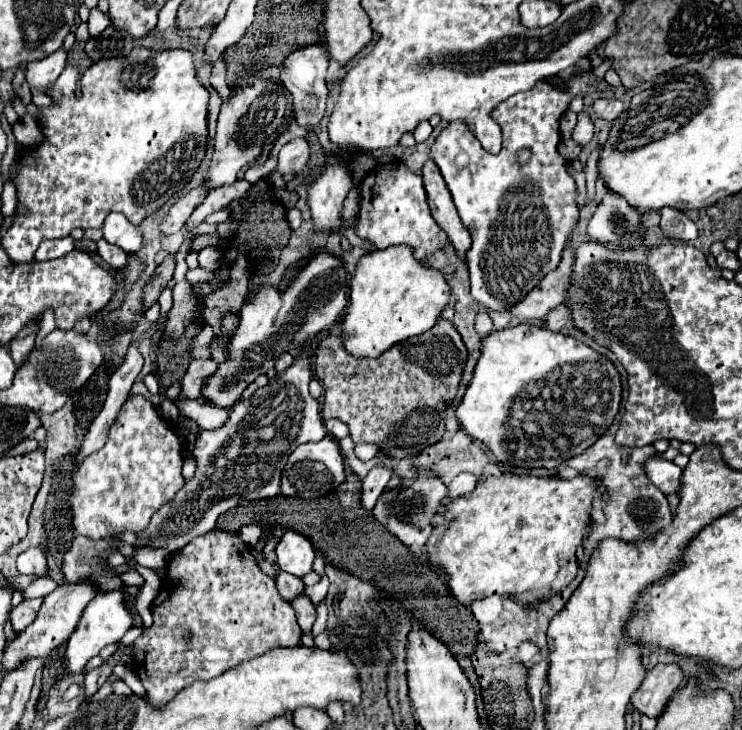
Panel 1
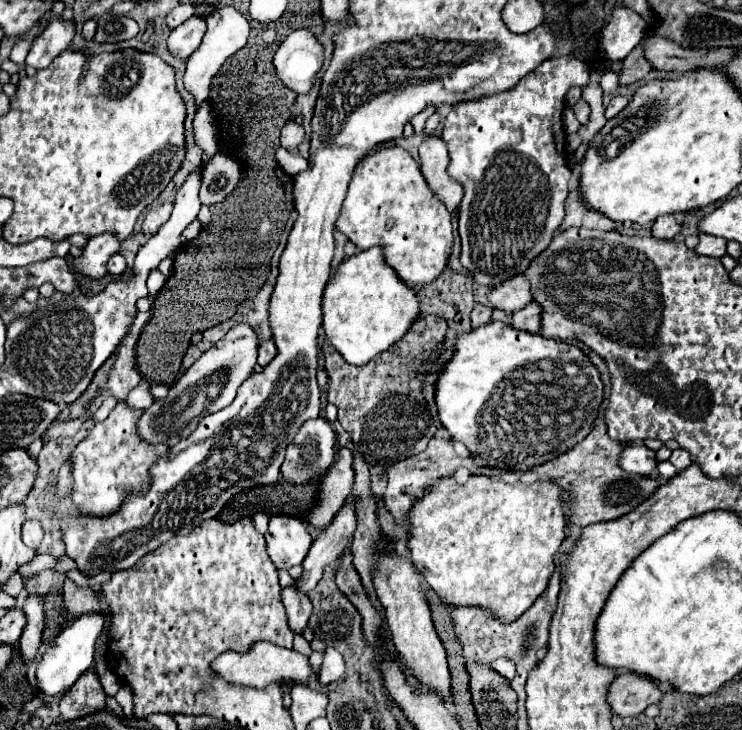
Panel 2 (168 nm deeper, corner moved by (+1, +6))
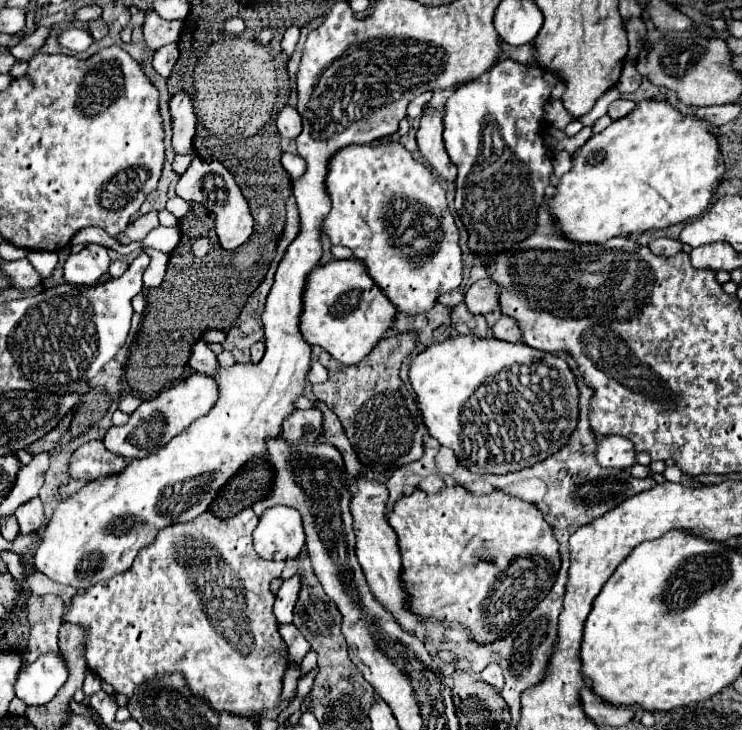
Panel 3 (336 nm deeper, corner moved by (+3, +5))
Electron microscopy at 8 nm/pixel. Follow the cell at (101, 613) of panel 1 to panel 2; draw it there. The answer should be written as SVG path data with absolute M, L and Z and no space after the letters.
M88 612L88 616L78 616L76 620L72 620L70 626L66 626L54 640L54 644L48 646L36 676L38 676L38 688L50 696L64 692L66 688L70 688L80 674L84 674L92 660L94 660L94 648L96 648L96 640L98 636L106 630L108 626L108 614L106 612L98 612L98 616L92 616L92 612Z

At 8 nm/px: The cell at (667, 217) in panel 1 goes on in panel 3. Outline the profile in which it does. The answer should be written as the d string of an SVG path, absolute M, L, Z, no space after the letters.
M660 237L660 239L654 239L648 245L648 249L654 255L676 255L678 251L682 251L682 243L676 239L670 239L670 237Z

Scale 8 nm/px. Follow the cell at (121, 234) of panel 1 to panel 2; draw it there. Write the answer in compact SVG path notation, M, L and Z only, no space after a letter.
M110 232L92 236L84 248L84 254L74 260L76 272L88 278L102 278L106 274L108 258L120 250L120 244L120 238Z

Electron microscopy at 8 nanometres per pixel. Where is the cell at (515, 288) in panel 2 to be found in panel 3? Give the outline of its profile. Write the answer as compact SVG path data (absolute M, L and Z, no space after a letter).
M480 279L464 293L466 307L474 315L486 315L498 309L498 287L490 279Z

